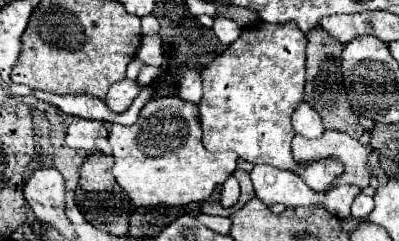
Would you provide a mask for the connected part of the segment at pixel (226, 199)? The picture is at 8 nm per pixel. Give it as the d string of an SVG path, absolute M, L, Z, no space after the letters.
M228 177L228 181L222 185L222 197L220 197L220 203L222 203L224 207L232 207L232 205L236 205L238 197L240 197L238 181L236 181L236 177Z

